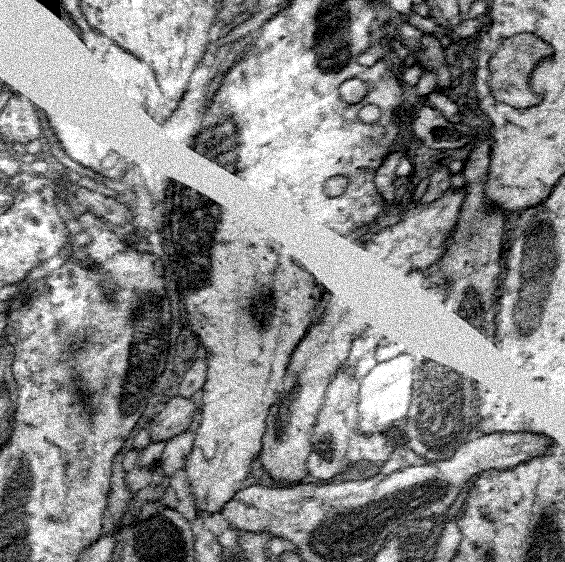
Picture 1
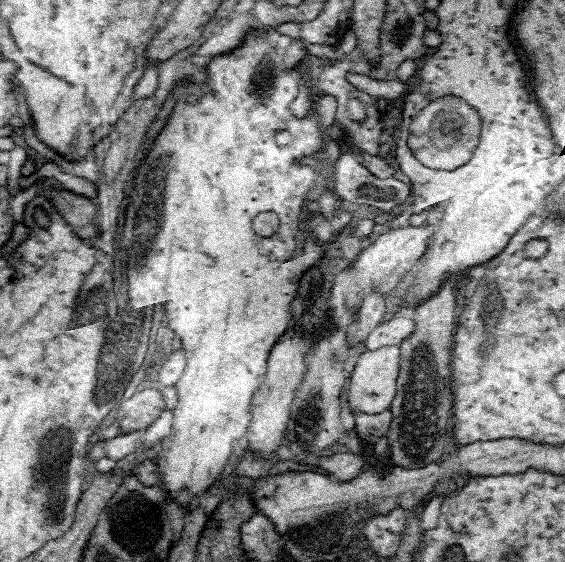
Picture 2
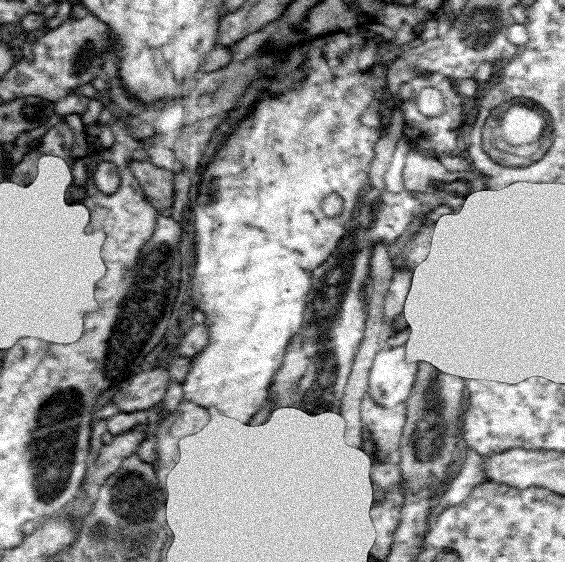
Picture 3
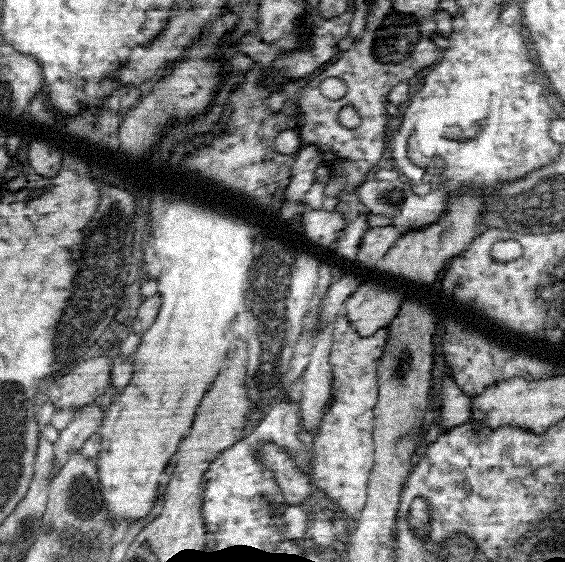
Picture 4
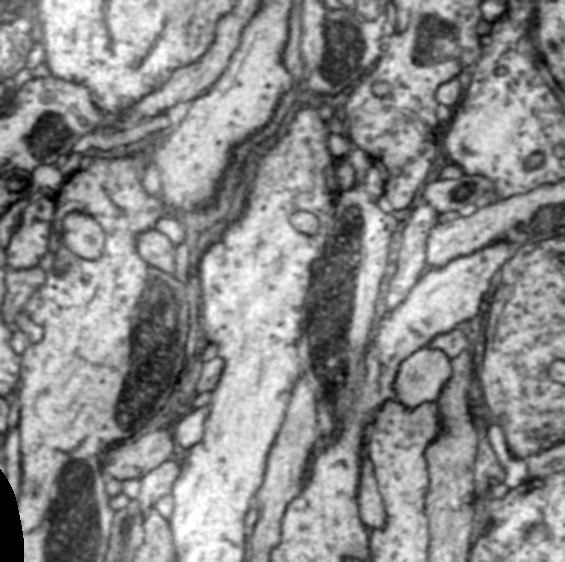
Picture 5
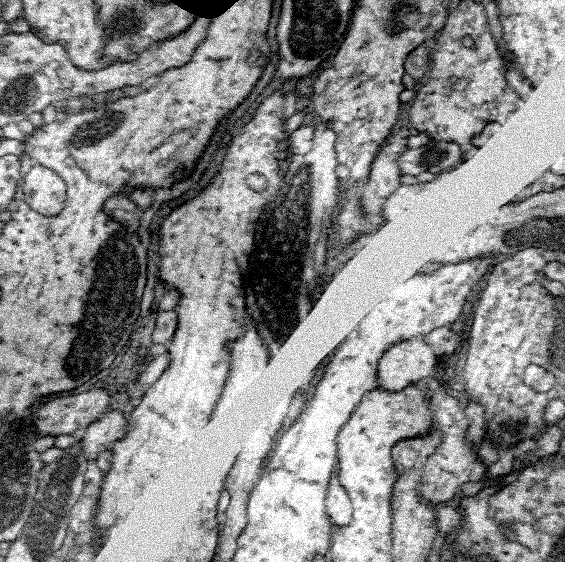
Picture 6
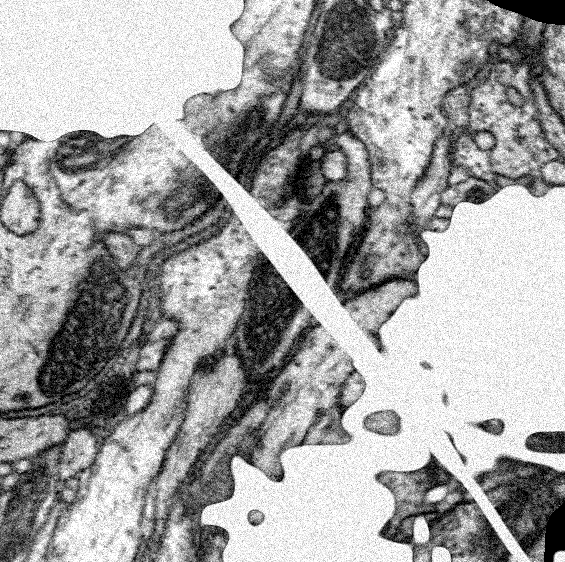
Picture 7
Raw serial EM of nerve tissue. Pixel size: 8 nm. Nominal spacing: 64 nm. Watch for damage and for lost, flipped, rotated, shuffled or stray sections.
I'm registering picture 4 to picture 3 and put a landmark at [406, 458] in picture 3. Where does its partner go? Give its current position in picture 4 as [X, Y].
[379, 395]

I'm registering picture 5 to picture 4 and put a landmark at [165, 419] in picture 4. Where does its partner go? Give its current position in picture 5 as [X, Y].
[236, 474]

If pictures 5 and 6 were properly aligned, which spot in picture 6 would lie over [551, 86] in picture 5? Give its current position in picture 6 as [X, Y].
[507, 58]

